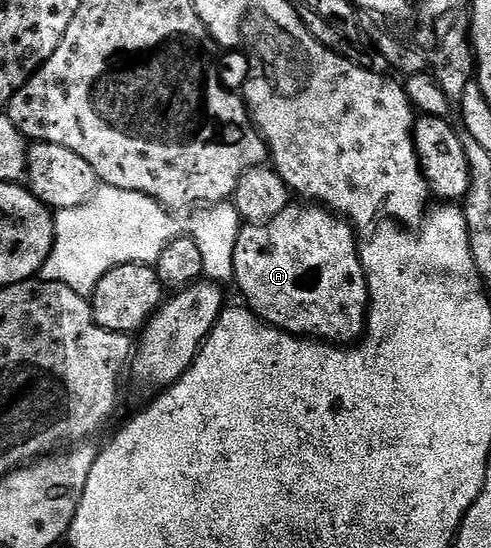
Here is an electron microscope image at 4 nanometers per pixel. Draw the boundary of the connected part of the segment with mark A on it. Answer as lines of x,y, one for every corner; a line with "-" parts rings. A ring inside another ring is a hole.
297,204
286,206
284,212
280,212
280,216
276,216
259,226
243,225
240,236
236,240
233,285
238,285
239,292
247,298
245,301
248,303
249,309
253,310
258,318
262,319
263,322
267,322
268,325
282,330
285,334
305,336
311,340
321,340
327,344
357,343
363,337
366,328
366,311
370,304
370,293
366,287
366,273
362,267
360,246
357,241
354,243
355,227
347,222
345,218
317,204
298,205
302,206
297,206

